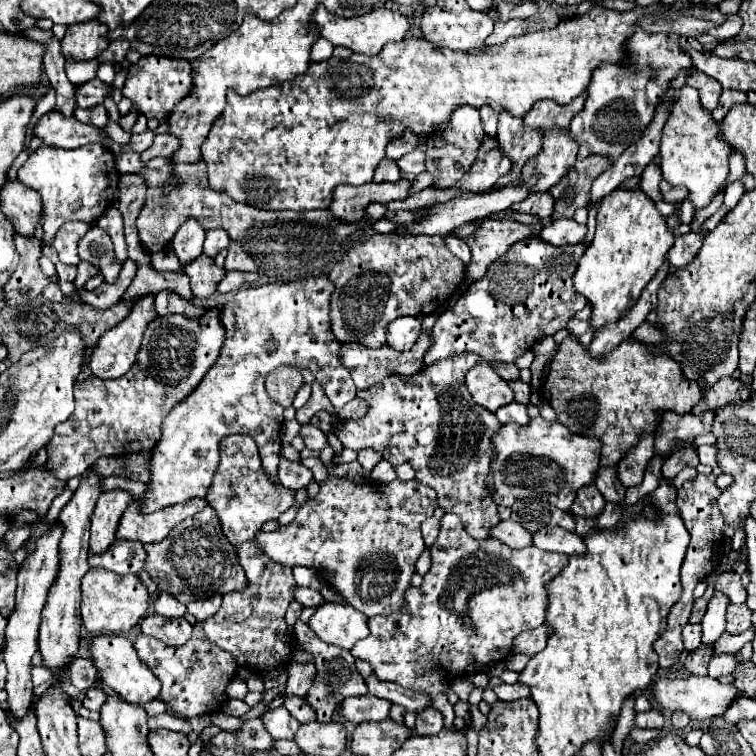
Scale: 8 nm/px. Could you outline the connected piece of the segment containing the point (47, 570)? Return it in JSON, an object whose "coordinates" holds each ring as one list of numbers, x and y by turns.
{"coordinates":[[56,521,50,529,48,535,40,535,36,539,36,551,30,551,26,559,22,561,18,569,18,591,16,591,16,607,14,613,8,617,8,627,6,627,6,641,8,647,4,649,4,663,8,667,8,679,6,679,6,709,10,711,12,717,24,719,28,711,32,709,32,679,30,679,30,667,32,667,32,655,38,651,38,627,40,627,40,613,44,609,44,603,48,599,48,591,52,583,56,581,58,567,60,567,60,539,62,539,64,527,60,527,60,521]]}

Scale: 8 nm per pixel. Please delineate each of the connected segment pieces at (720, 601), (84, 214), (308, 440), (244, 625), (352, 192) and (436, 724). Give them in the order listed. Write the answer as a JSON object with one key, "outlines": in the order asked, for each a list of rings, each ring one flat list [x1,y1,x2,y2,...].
{"outlines":[[[714,591,708,607,706,607,706,613,704,613,704,619,702,619,702,641,704,643,712,643,716,641,724,629,726,629,726,609,730,605,730,599,726,593,722,591]],[[90,143,78,149,58,149,40,145,18,169,18,181,42,195,44,243,50,243,58,227,66,221,96,221,112,203,118,187,114,155,102,143]],[[302,425,302,429,300,429,300,437,304,439,304,445,308,447,308,449,324,449,324,445,328,443,326,441,326,435,318,429,318,427,314,427,314,425]],[[254,541,242,543,240,547,236,547,236,551,242,569,248,575,248,587,242,591,226,593,222,597,220,611,212,619,204,621,204,633,212,643,222,647,224,651,230,651,240,667,250,667,260,673,276,665,286,667,290,661,290,643,282,643,280,639,276,639,276,631,288,629,284,623,284,613,294,599,292,587,296,585,292,569,286,569,268,559,258,551]],[[400,179,396,183,364,183,360,187,340,185,334,191,328,211,342,223,358,223,370,203,390,203,394,199,406,199,412,181]],[[426,709,416,715,416,733,418,735,436,735,442,731,442,715,436,709]]]}

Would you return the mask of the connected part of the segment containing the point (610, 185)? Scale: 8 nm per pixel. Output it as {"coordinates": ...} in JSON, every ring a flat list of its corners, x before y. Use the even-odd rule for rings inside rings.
{"coordinates":[[664,105,656,107,656,115,652,123,648,125,648,131,644,131,642,139,634,145,630,145,594,183,590,189,590,205,598,205,612,189,616,189,624,179,630,179,634,175,642,175,644,167,656,157,660,147,660,131,668,117,668,109]]}

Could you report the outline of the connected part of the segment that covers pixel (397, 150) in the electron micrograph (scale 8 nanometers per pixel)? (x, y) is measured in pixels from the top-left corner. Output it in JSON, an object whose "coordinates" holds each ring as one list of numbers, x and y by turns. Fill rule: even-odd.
{"coordinates":[[406,131,404,135,400,135,400,139,392,139,392,143,388,143,386,155,388,155,390,161,396,161,402,155,410,153,416,147,416,143,418,143,418,135,414,135,412,131]]}

